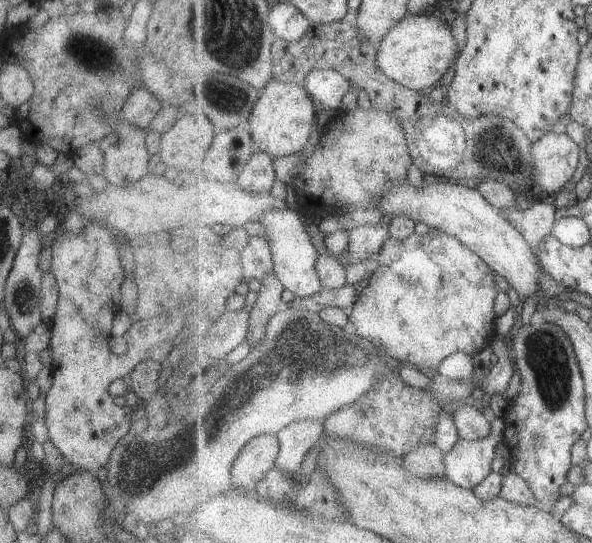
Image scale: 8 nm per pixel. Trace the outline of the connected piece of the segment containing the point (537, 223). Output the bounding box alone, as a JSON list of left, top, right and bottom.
[499,200,556,249]

